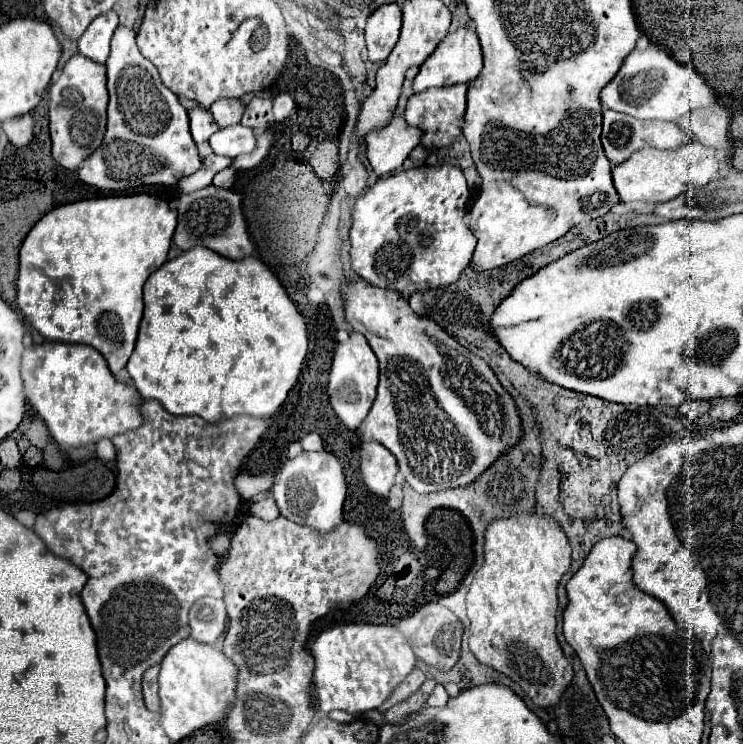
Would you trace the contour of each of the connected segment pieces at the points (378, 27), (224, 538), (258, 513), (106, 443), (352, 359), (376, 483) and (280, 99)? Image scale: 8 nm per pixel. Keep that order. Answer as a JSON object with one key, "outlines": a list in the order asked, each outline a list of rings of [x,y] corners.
{"outlines":[[[[397,3],[379,7],[367,19],[365,27],[369,59],[385,61],[399,39],[399,31],[401,31],[401,7]]],[[[226,533],[217,534],[211,542],[211,549],[218,556],[223,556],[229,546],[230,536]]],[[[271,495],[267,499],[261,499],[261,501],[253,503],[249,507],[249,511],[251,511],[251,515],[255,515],[255,517],[259,517],[263,521],[273,521],[273,519],[279,517],[279,509],[277,509],[275,499]]],[[[99,439],[97,441],[97,455],[103,459],[103,461],[115,461],[115,447],[109,439]]],[[[351,333],[349,339],[345,343],[339,343],[335,349],[333,367],[331,367],[329,385],[327,385],[331,407],[335,409],[339,419],[349,429],[357,429],[363,423],[363,419],[367,417],[367,413],[375,401],[377,381],[379,381],[379,365],[377,365],[377,357],[375,357],[373,349],[369,347],[367,339],[361,333]]],[[[377,441],[361,445],[361,477],[363,483],[379,497],[387,497],[395,485],[397,461],[389,449]]],[[[279,93],[279,95],[275,95],[275,97],[273,97],[275,121],[277,121],[277,123],[285,121],[285,119],[291,115],[293,107],[295,107],[295,101],[293,101],[293,97],[291,97],[289,93]]]]}

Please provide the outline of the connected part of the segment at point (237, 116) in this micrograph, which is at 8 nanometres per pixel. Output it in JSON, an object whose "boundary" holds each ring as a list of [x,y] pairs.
{"boundary":[[[217,99],[217,103],[213,103],[213,107],[209,107],[209,111],[215,117],[215,123],[219,127],[229,127],[241,121],[241,115],[245,111],[245,105],[239,99]]]}

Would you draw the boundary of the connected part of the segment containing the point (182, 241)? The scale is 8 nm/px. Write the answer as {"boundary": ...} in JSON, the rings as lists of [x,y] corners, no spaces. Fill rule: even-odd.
{"boundary":[[[207,185],[199,191],[177,195],[169,205],[179,213],[179,223],[173,235],[179,249],[187,251],[191,247],[205,245],[227,259],[241,259],[245,255],[253,255],[253,243],[249,239],[245,217],[241,211],[241,197],[235,191]]]}

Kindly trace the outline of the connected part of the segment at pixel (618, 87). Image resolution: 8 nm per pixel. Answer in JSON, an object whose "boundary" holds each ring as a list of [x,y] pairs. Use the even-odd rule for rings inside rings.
{"boundary":[[[647,47],[645,51],[631,51],[625,63],[617,71],[615,79],[609,81],[599,93],[603,109],[613,109],[635,119],[659,119],[677,121],[685,113],[717,103],[713,89],[707,81],[691,67],[677,63],[665,49]]]}

